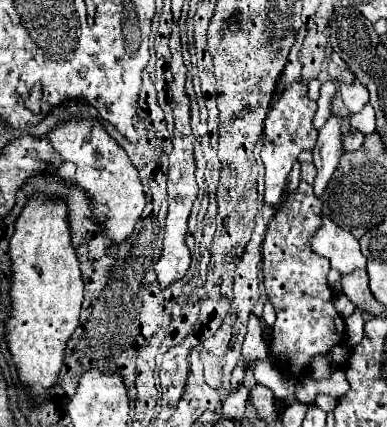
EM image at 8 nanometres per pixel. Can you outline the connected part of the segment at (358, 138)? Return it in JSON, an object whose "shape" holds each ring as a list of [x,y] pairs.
{"shape":[[[353,132],[353,134],[347,134],[343,138],[343,154],[345,152],[351,152],[351,150],[357,150],[361,144],[363,144],[363,134],[361,132]]]}

